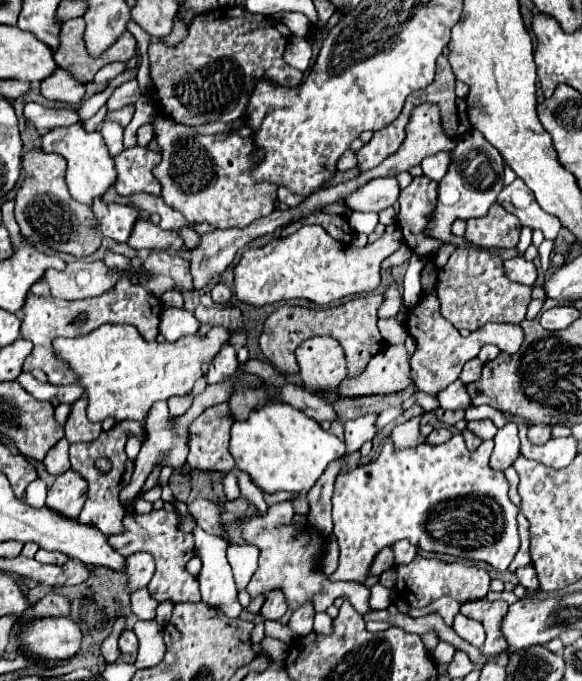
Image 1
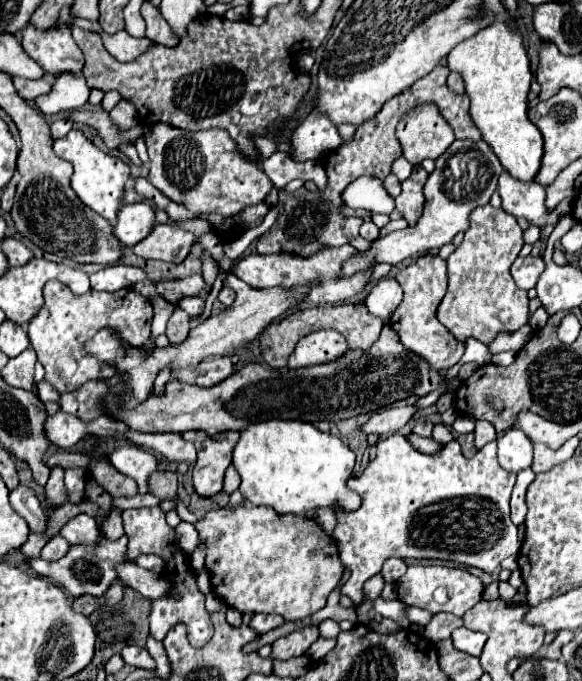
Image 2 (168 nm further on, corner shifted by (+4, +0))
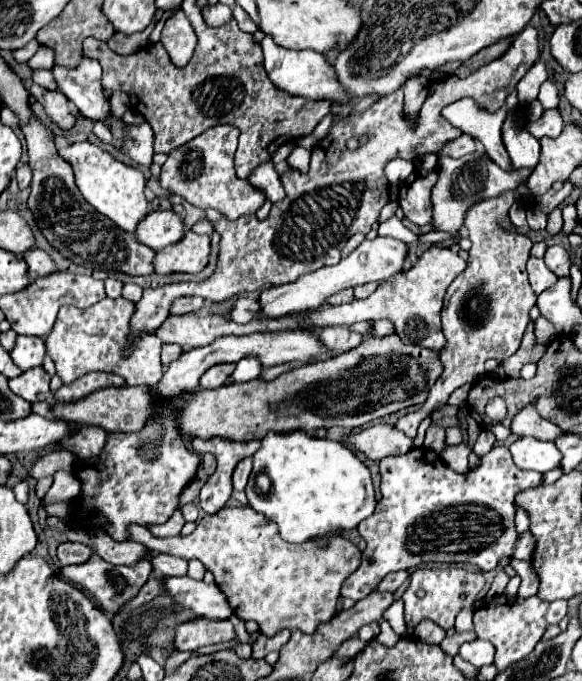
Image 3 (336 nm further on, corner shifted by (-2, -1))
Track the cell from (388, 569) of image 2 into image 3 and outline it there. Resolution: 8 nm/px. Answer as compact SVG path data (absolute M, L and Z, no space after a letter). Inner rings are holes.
M394 571L394 573L388 573L382 583L378 585L378 591L396 591L404 581L408 579L408 571Z

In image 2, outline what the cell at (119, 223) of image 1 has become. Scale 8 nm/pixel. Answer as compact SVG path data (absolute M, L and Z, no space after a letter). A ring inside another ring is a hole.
M140 202L140 204L128 204L122 206L118 212L118 220L114 224L114 236L128 248L136 246L152 228L156 226L154 210L150 204Z

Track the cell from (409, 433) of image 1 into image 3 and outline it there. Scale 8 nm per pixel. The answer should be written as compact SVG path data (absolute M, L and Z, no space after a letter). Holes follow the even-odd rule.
M460 443L460 445L452 445L452 447L444 447L444 451L440 453L442 461L458 471L458 473L466 473L468 471L468 455L470 455L470 449L466 447L466 443Z

